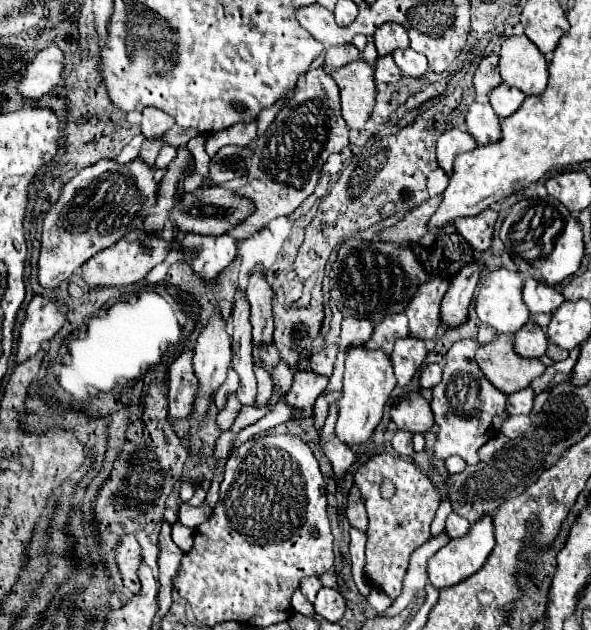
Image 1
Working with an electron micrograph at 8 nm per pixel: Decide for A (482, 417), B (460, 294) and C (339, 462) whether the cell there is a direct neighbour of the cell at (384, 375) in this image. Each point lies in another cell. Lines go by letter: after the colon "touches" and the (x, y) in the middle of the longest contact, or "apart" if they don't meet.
A: apart
B: apart
C: touches (336, 433)

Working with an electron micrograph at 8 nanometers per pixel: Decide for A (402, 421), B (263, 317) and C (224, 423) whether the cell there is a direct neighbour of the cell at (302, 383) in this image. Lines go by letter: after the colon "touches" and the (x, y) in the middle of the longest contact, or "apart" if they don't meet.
A: apart
B: apart
C: apart

